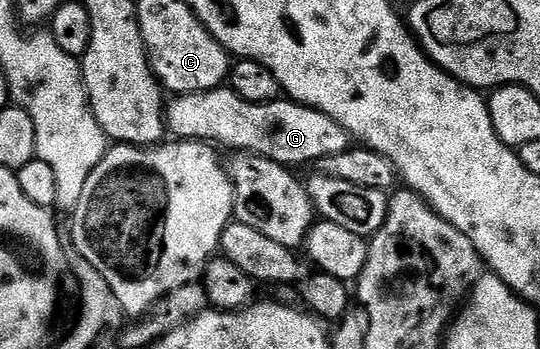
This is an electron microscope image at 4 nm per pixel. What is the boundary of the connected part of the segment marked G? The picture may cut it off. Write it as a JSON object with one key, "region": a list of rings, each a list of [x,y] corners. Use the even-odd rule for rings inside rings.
{"region":[[[228,86],[174,95],[165,109],[165,122],[177,140],[216,142],[222,149],[254,152],[256,156],[271,158],[286,166],[312,165],[323,158],[331,158],[331,154],[343,154],[351,146],[349,132],[318,108],[309,108],[288,98],[258,104],[247,102]]]}

